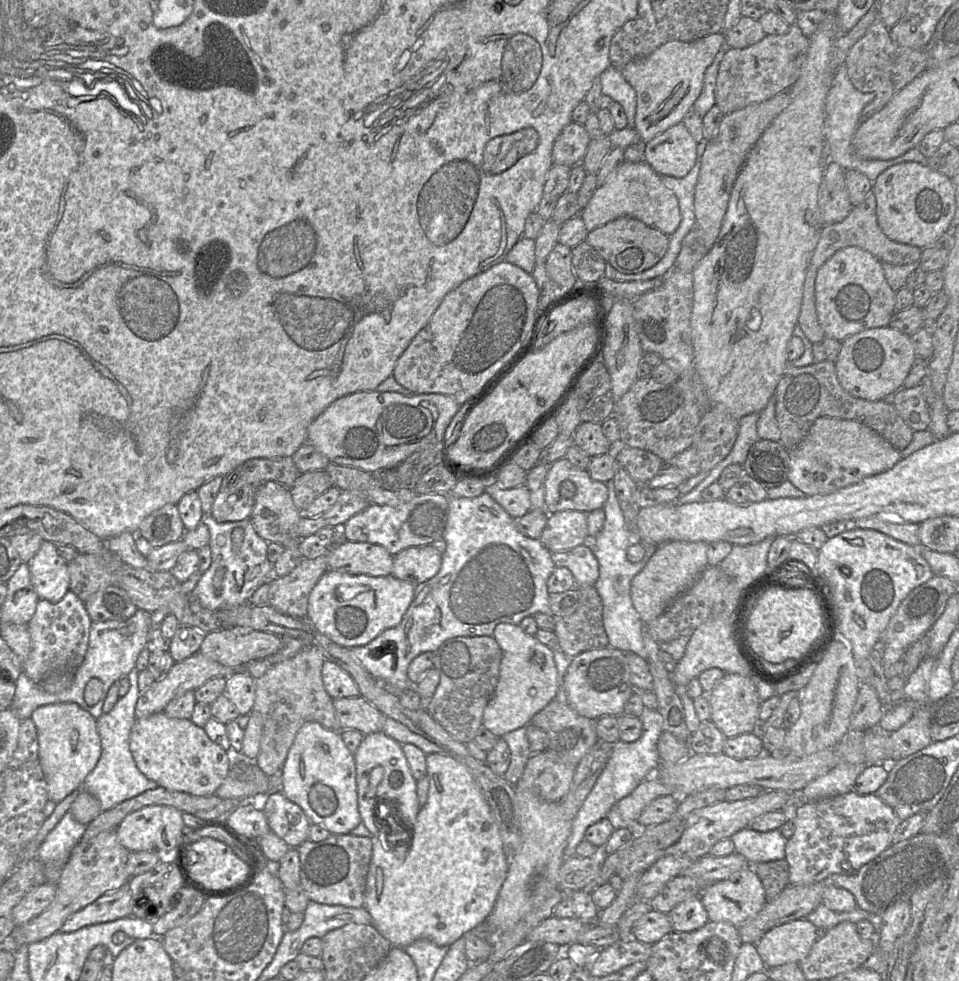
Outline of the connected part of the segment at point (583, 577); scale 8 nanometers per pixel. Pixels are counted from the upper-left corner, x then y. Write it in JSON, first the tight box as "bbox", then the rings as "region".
{"bbox":[552,544,599,587],"region":[[[588,544],[574,549],[552,553],[556,567],[569,569],[576,587],[594,586],[599,577],[599,563]]]}

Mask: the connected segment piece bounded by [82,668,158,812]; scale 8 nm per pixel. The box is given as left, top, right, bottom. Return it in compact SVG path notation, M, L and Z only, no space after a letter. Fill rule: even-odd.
M134 668L127 675L130 682L127 694L118 699L110 712L103 713L96 719L102 752L94 769L84 779L82 790L89 792L98 799L102 812L145 791L154 790L158 787L156 782L148 779L137 768L130 751L130 733L136 720L135 708L140 695L137 675L138 672Z

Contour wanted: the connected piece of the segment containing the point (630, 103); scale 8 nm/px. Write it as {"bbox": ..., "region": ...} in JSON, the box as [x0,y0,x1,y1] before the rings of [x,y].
{"bbox":[599,66,636,128],"region":[[[609,66],[599,75],[602,93],[610,96],[624,109],[628,126],[633,128],[636,114],[636,92],[626,81],[621,71]]]}

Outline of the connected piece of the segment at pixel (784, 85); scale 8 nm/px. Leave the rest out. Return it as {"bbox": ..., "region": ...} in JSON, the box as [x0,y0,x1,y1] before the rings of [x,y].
{"bbox":[715,24,809,115],"region":[[[793,24],[783,35],[766,34],[754,45],[729,49],[719,65],[715,104],[727,115],[748,105],[771,99],[789,89],[799,78],[808,48],[809,38],[797,24]]]}

